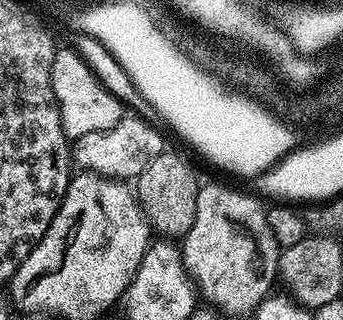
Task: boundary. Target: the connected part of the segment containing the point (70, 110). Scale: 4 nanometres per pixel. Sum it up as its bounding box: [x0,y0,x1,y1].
[52,46,124,140]

